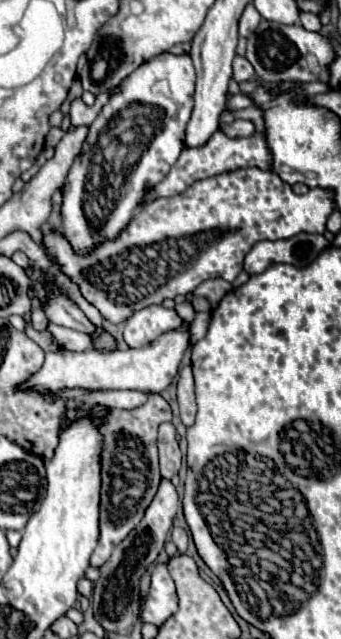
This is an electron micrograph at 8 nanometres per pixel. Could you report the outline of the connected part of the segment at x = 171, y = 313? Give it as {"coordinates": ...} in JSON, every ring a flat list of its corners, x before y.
{"coordinates":[[148,305,140,311,136,311,128,321,124,329,124,341,128,347,146,347,150,341,154,341,162,331,170,331,178,327,182,319,174,309,166,309,162,305]]}

